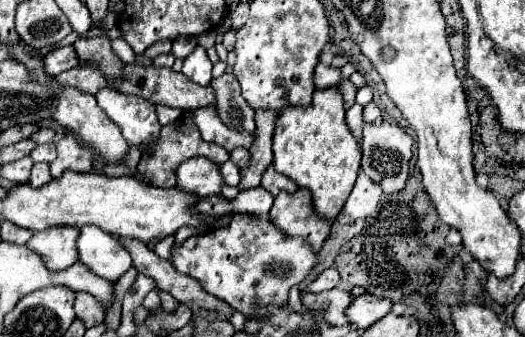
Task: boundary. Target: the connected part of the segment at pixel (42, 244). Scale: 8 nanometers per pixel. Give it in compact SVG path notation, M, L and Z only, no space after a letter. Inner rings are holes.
M48 228L46 232L34 232L26 246L42 256L48 270L58 272L78 262L76 240L76 228Z

